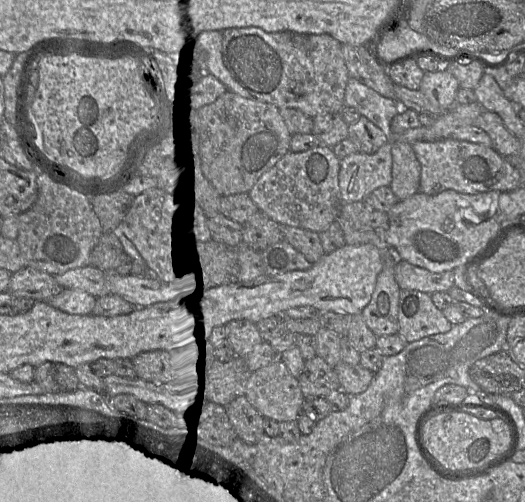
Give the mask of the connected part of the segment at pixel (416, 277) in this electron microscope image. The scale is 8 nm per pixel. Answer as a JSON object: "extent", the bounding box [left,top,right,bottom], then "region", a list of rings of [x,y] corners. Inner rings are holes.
{"extent":[394,259,454,294],"region":[[[398,259],[394,277],[401,290],[417,290],[427,294],[447,292],[454,285],[453,271],[433,273]]]}

